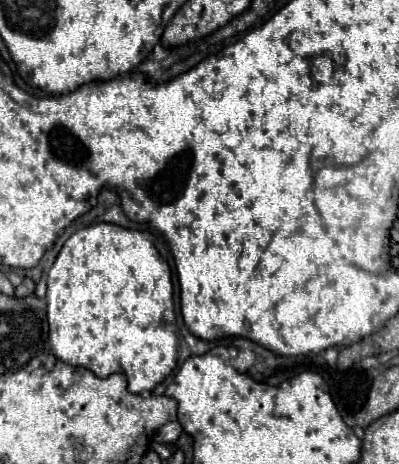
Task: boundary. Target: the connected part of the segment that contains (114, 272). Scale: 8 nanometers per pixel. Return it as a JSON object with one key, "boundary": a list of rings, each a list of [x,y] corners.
{"boundary":[[[100,222],[72,234],[48,272],[46,302],[50,350],[58,360],[88,368],[100,378],[122,372],[128,378],[128,390],[134,394],[156,388],[176,368],[180,334],[172,304],[170,266],[154,248],[148,232]]]}

